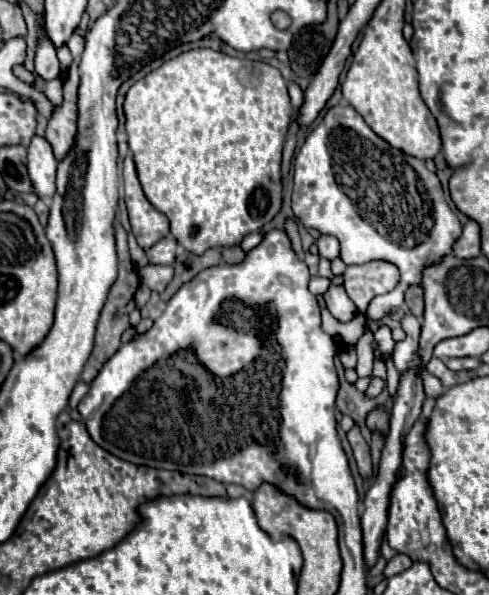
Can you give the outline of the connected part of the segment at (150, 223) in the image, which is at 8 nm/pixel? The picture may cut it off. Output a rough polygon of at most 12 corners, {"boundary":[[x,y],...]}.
{"boundary":[[132,153],[122,183],[132,233],[142,249],[170,231],[166,215],[146,199]]}

